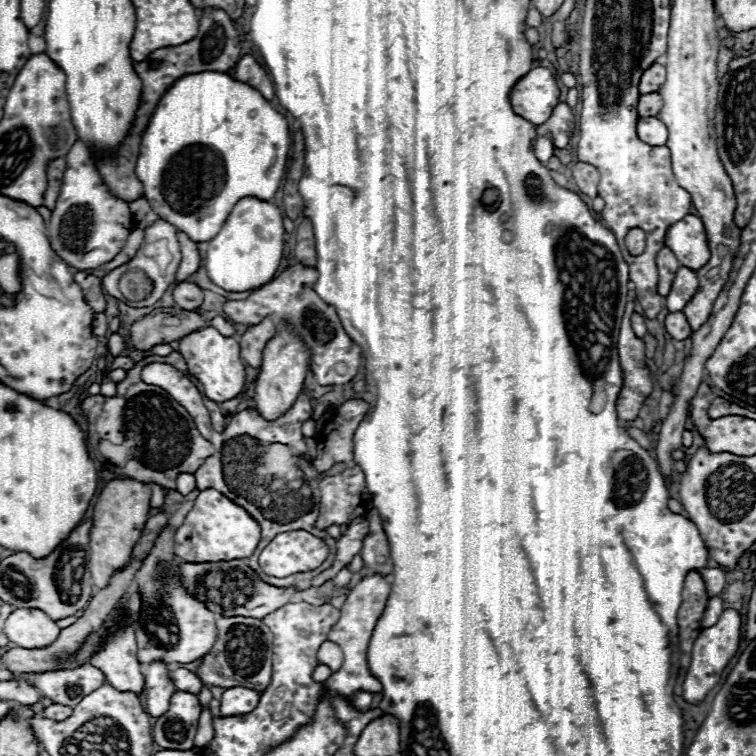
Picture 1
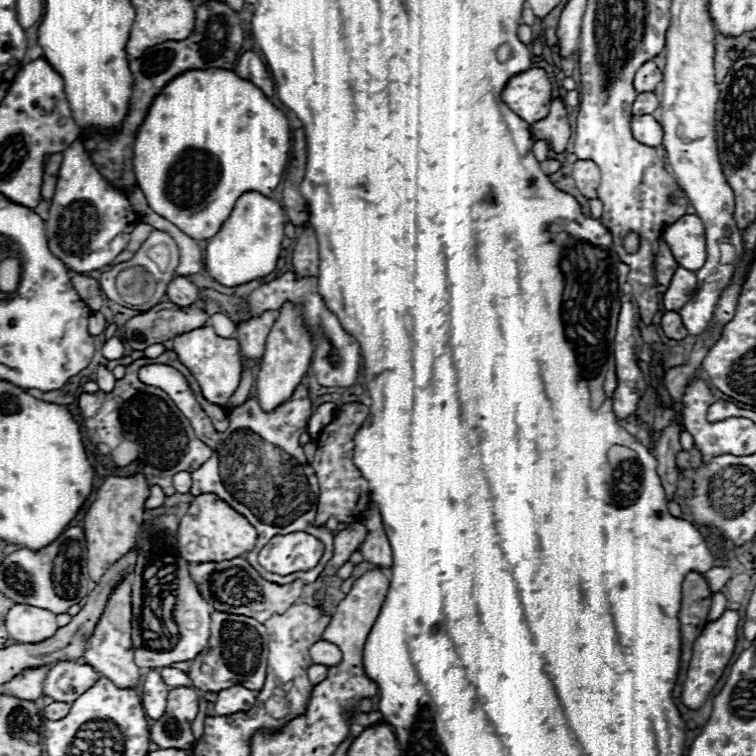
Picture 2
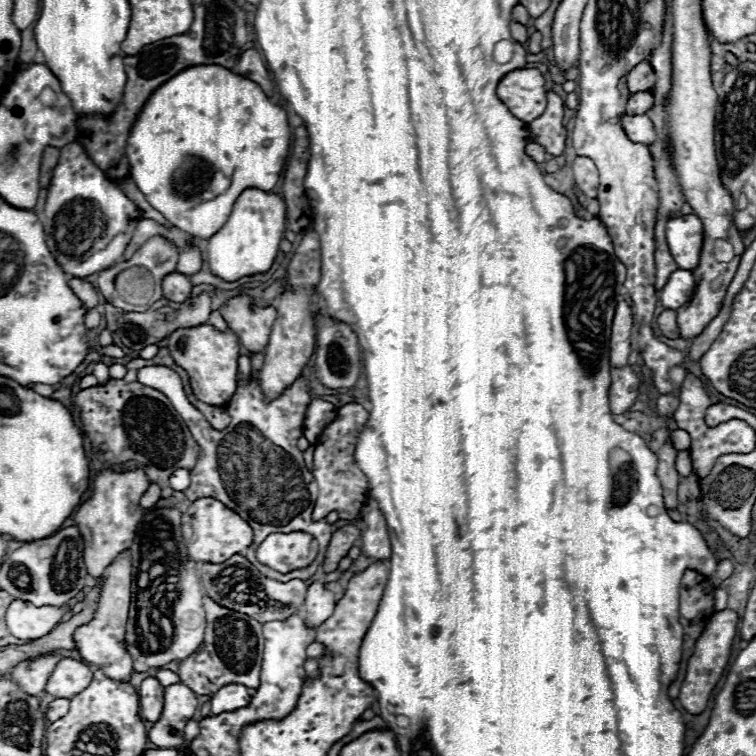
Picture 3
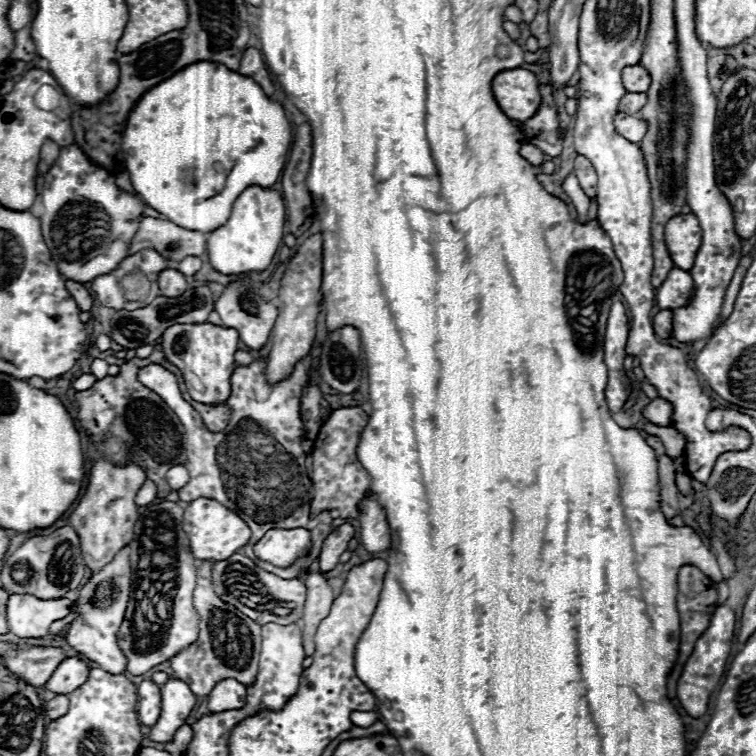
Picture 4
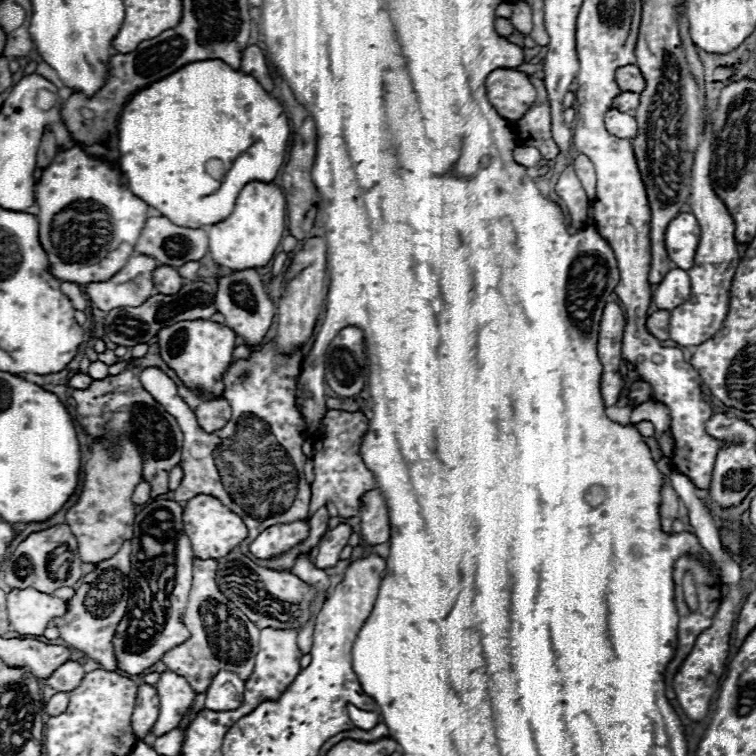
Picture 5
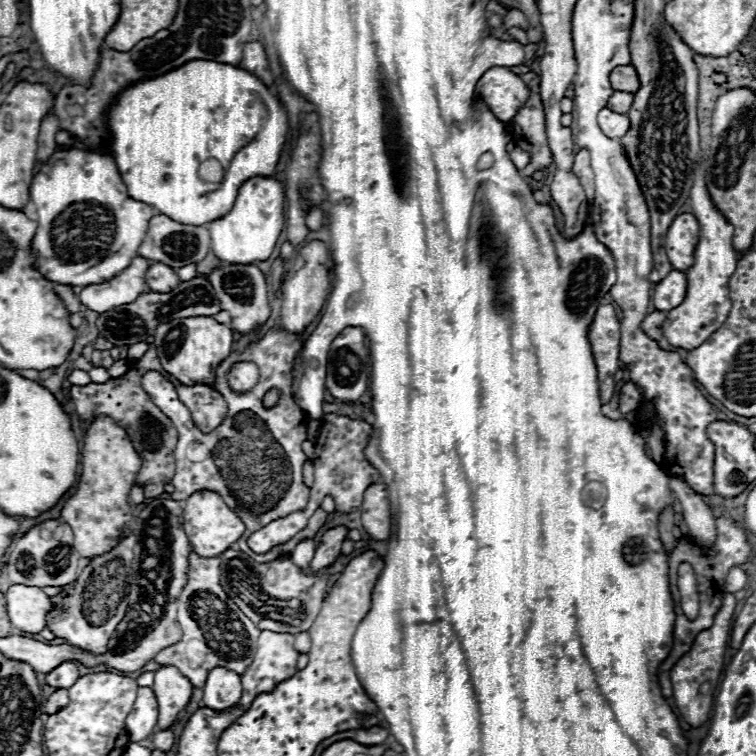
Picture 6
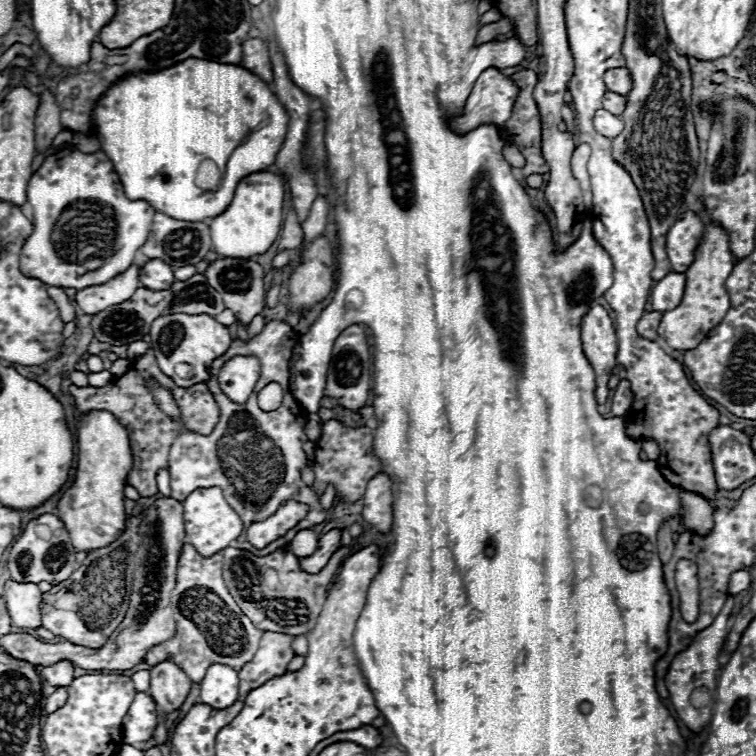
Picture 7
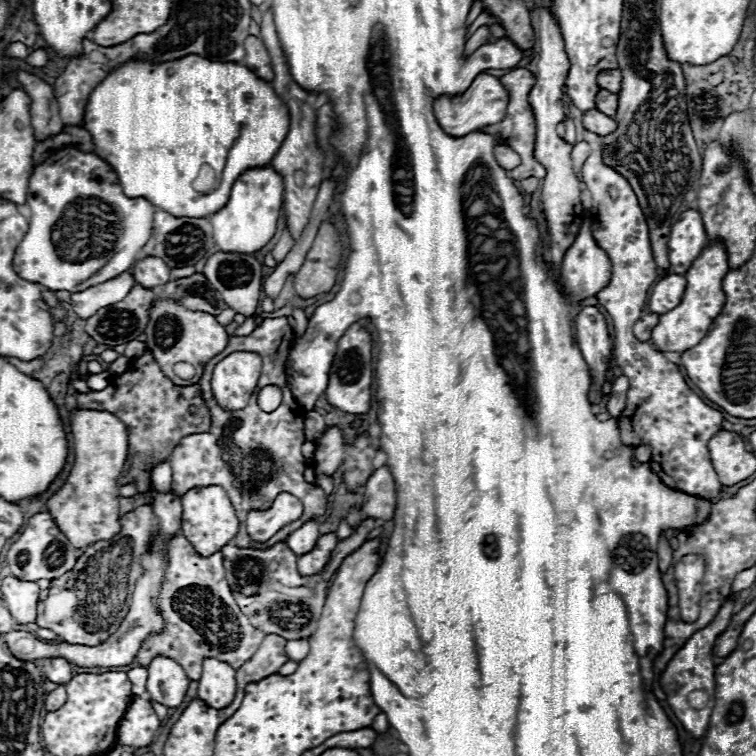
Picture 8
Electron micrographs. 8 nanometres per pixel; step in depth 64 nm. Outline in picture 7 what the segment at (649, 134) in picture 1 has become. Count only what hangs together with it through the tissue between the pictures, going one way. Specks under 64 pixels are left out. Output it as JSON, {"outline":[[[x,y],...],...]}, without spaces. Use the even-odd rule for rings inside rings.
{"outline":[[[596,110],[594,118],[592,118],[592,124],[594,124],[596,132],[600,132],[600,134],[606,136],[606,138],[618,136],[618,134],[622,132],[622,128],[624,128],[622,120],[620,120],[618,116],[606,112],[606,110]]]}

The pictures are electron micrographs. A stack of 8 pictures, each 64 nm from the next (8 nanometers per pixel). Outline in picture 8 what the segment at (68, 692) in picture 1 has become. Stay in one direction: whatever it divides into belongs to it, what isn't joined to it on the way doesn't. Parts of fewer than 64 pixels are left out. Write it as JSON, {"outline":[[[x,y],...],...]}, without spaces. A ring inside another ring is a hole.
{"outline":[[[64,658],[56,660],[44,660],[42,662],[42,674],[46,680],[56,684],[66,684],[72,678],[72,664]]]}

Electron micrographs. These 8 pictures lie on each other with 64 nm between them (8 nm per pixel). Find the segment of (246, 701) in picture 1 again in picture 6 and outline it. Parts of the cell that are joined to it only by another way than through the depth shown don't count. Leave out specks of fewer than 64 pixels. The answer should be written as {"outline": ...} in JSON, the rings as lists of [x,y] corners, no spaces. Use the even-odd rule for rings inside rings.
{"outline":[[[216,666],[206,678],[202,702],[212,710],[226,710],[238,704],[240,694],[242,694],[240,676],[228,668]]]}

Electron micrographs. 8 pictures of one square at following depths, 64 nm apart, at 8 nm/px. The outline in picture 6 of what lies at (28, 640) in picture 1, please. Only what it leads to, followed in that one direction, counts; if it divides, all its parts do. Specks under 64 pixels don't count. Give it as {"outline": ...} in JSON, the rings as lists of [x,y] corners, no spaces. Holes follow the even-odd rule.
{"outline":[[[14,584],[4,594],[10,622],[24,632],[40,632],[46,626],[50,598],[36,586]]]}

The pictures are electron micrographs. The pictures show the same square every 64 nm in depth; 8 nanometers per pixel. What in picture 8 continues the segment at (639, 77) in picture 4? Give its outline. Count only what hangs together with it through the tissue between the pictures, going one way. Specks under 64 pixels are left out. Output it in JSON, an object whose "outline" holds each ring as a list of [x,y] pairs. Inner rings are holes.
{"outline":[[[604,70],[600,76],[596,76],[596,84],[600,88],[608,88],[608,92],[618,92],[620,90],[620,72],[618,70]]]}

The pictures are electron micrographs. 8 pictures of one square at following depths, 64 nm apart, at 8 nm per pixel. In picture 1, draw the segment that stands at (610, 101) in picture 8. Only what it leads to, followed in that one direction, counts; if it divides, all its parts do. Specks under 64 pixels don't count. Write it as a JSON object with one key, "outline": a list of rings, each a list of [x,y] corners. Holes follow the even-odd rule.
{"outline":[[[652,92],[652,94],[642,94],[640,100],[638,100],[638,106],[636,106],[638,116],[642,116],[642,118],[646,118],[646,116],[656,116],[656,114],[660,112],[660,108],[662,108],[662,96],[656,94],[656,92]]]}

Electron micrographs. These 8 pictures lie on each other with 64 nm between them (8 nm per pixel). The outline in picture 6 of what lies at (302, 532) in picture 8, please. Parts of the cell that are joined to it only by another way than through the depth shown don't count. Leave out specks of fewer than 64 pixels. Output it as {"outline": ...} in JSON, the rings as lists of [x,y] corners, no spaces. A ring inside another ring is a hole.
{"outline":[[[306,538],[306,540],[302,540],[302,542],[296,544],[296,548],[292,550],[290,556],[292,556],[292,560],[296,562],[296,566],[300,570],[308,572],[308,562],[314,558],[314,550],[316,550],[316,542],[310,540],[310,538]]]}

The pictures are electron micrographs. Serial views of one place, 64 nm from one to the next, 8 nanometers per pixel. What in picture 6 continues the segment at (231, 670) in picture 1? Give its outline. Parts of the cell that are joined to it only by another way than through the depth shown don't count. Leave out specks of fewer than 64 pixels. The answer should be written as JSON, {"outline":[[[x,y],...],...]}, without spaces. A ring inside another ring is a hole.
{"outline":[[[194,550],[190,552],[186,570],[188,582],[182,588],[180,598],[176,602],[178,604],[176,614],[178,614],[178,624],[182,628],[182,638],[154,656],[154,662],[162,666],[164,664],[176,666],[184,676],[188,676],[188,680],[196,688],[204,686],[208,672],[216,666],[224,666],[228,670],[234,670],[236,674],[242,674],[246,666],[250,666],[254,660],[260,636],[256,624],[248,620],[248,616],[240,612],[240,608],[224,592],[220,584],[220,566],[222,566],[220,556],[202,558],[196,556]]]}

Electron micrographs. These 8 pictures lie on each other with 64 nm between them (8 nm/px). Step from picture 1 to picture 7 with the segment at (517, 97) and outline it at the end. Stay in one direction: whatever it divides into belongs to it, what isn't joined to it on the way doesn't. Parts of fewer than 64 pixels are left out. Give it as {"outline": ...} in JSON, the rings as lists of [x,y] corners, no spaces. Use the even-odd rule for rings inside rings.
{"outline":[[[488,68],[478,76],[462,116],[448,118],[448,126],[458,134],[466,134],[482,124],[504,124],[512,116],[516,96],[518,88],[514,82],[508,76],[502,76],[500,70]]]}

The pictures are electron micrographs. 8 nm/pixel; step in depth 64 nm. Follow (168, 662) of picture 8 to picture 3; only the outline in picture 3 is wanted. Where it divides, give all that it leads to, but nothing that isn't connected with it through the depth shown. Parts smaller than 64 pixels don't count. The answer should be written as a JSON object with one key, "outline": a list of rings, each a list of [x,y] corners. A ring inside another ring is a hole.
{"outline":[[[170,684],[164,688],[164,712],[160,720],[148,730],[148,740],[158,748],[182,746],[186,722],[198,708],[196,694],[184,684]]]}

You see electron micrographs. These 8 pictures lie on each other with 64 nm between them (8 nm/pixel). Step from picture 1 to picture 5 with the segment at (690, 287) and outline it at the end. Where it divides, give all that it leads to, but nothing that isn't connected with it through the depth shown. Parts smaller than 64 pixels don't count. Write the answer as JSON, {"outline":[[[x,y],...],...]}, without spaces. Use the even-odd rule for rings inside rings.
{"outline":[[[674,268],[654,288],[652,302],[660,310],[672,310],[672,308],[680,306],[682,302],[686,302],[688,296],[690,296],[690,278],[688,278],[688,274],[686,274],[686,270]]]}

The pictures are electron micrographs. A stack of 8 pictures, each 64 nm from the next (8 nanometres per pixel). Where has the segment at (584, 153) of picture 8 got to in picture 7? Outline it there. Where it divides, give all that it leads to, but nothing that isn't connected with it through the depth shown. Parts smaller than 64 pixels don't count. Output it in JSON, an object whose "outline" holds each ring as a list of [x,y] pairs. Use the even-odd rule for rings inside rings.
{"outline":[[[586,144],[576,146],[576,150],[572,154],[572,172],[578,178],[582,190],[588,190],[588,172],[586,172],[588,158],[590,158],[590,148]]]}

